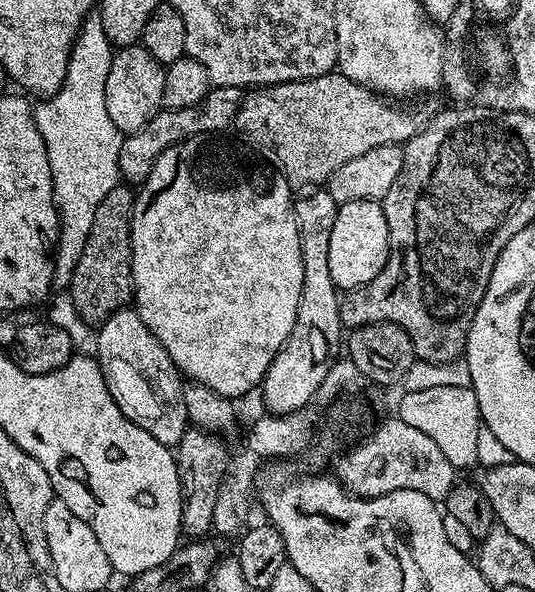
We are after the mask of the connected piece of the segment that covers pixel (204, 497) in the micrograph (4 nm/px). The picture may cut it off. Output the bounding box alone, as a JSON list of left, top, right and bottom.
[174,429,228,537]

